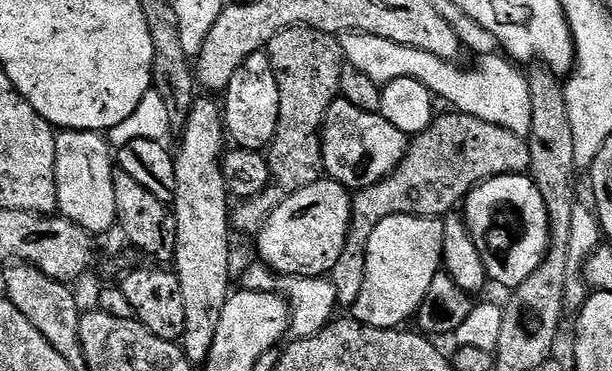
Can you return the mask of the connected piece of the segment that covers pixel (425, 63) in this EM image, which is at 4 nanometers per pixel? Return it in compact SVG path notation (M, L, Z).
M361 31L347 32L339 36L339 41L347 66L358 69L358 73L366 73L370 81L383 85L395 79L410 77L414 81L422 81L422 85L426 85L426 89L437 100L445 99L452 106L449 108L461 115L490 121L490 125L509 126L508 75L500 71L499 54L479 56L480 71L467 71L466 68L459 67L459 62L434 57L434 53L398 45L386 37L374 37Z

